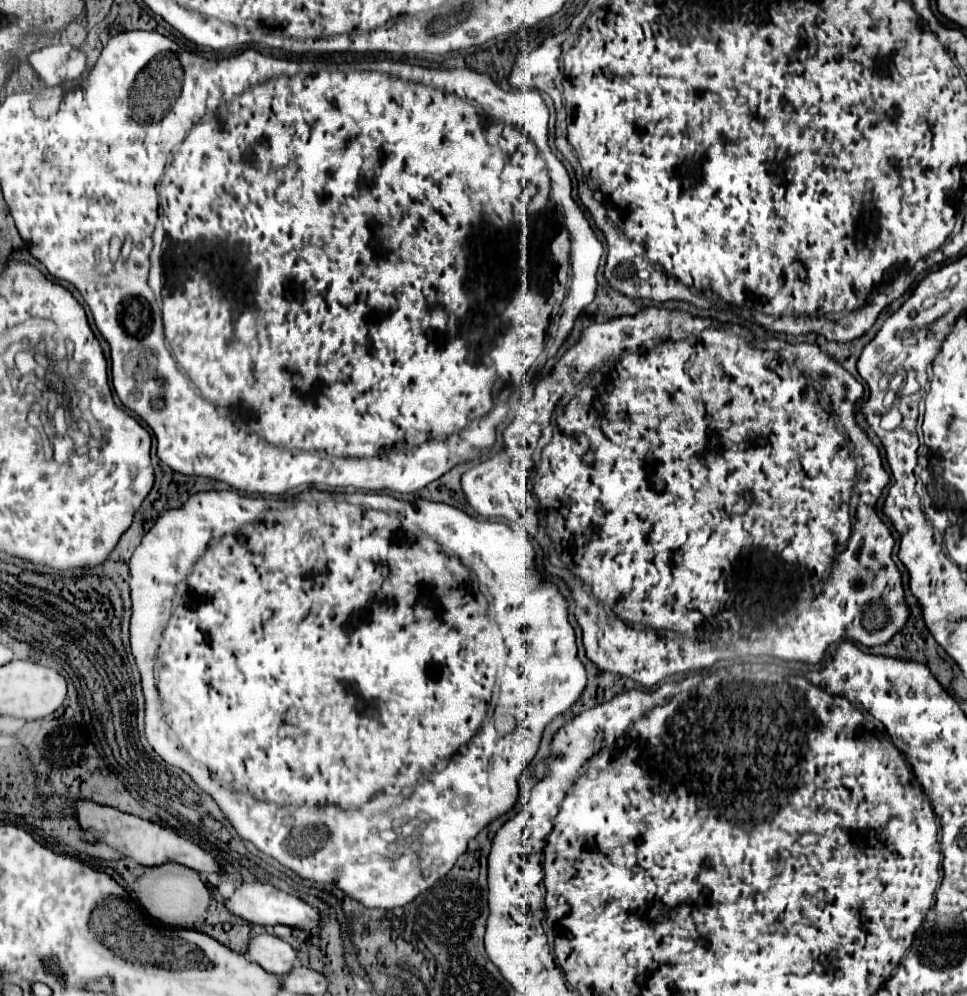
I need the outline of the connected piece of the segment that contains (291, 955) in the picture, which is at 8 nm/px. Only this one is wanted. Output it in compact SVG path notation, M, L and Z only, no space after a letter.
M267 932L251 938L245 956L277 976L287 974L293 968L293 960L297 960L295 950L285 940Z

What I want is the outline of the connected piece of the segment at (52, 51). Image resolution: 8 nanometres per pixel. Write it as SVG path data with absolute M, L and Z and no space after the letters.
M53 44L29 54L27 64L45 86L59 86L83 74L85 54L71 44Z

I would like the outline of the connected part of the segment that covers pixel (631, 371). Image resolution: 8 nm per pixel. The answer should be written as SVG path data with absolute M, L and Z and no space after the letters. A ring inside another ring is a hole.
M647 307L637 316L621 316L621 318L613 318L611 322L585 328L579 344L575 344L564 353L561 360L555 364L553 372L538 380L535 396L531 398L533 404L525 402L519 408L515 420L503 430L505 448L501 452L497 452L495 456L483 460L473 470L467 470L463 474L461 486L463 486L465 496L469 498L469 504L481 516L503 516L503 518L515 522L515 520L525 520L525 512L533 512L533 516L537 516L535 498L539 500L541 514L545 516L545 522L547 522L547 528L545 528L547 536L551 538L553 548L559 554L559 558L563 560L565 568L575 576L575 578L563 578L563 580L571 588L573 598L577 602L575 618L583 630L583 646L587 652L587 658L591 662L595 662L601 670L633 678L635 682L649 686L649 688L659 684L665 676L671 676L677 672L689 672L689 670L703 670L703 668L713 666L717 660L739 658L739 656L765 654L765 656L775 656L781 660L799 660L799 662L819 664L831 644L843 640L845 636L851 638L851 632L857 632L857 630L861 632L859 614L863 614L863 606L869 606L869 604L885 606L891 622L889 622L889 626L885 626L885 630L879 630L879 634L885 634L885 640L891 640L893 634L897 634L905 626L909 612L907 612L905 598L903 598L901 574L899 574L895 562L891 560L891 550L893 550L895 540L891 536L891 530L879 520L879 516L875 514L875 508L873 508L875 492L879 492L879 488L887 486L889 476L881 466L879 450L871 444L871 440L865 436L865 432L857 426L855 414L853 414L855 404L861 402L863 386L847 370L843 370L843 366L839 366L835 360L831 360L827 354L819 352L817 348L801 350L797 346L797 352L791 356L785 356L785 354L773 352L773 350L759 350L759 348L753 348L751 344L743 342L741 336L727 332L725 328L705 328L705 326L713 324L709 320L693 320L695 324L691 324L691 318L687 318L687 316L689 314L685 314L685 318L683 318L681 312L673 312L673 316L669 316L664 308ZM596 366L599 366L599 374L595 374L589 384L579 388L579 392L569 402L565 412L557 418L557 428L553 432L553 440L549 446L543 448L541 464L537 466L537 470L533 474L533 452L537 448L543 428L547 428L551 424L553 410L561 402L565 382L571 382L574 387L581 385L594 373ZM807 378L815 380L817 386L821 386L821 390L811 388L807 384ZM837 426L841 426L845 434L841 434L837 430ZM851 448L855 452L855 458L857 456L863 458L863 466L859 466L859 468L855 466ZM529 478L533 478L533 494L529 494ZM851 488L859 496L855 524L851 524L849 514L847 514ZM645 628L673 630L673 632L679 632L685 636L653 636L653 632L645 632Z

